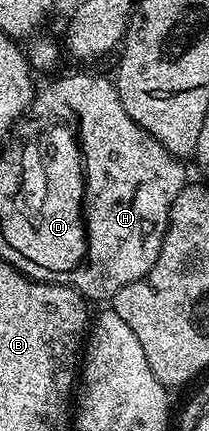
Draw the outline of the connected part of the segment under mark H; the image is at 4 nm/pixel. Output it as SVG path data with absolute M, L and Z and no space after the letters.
M63 75L60 79L53 80L47 88L42 88L41 94L49 97L53 102L59 103L59 106L65 108L74 117L79 132L79 146L83 148L87 258L79 264L79 268L71 275L69 280L70 286L74 287L88 301L94 301L94 299L110 300L122 287L129 285L133 281L137 281L141 277L145 277L153 269L153 265L161 253L161 245L163 244L167 227L171 223L171 206L173 205L173 201L179 196L181 189L186 187L189 182L187 171L183 168L186 166L180 160L176 159L175 156L168 153L148 131L141 129L141 125L137 125L137 121L133 121L133 117L129 117L129 113L125 113L125 105L121 105L121 97L117 93L114 82L108 76L106 79L103 75Z

